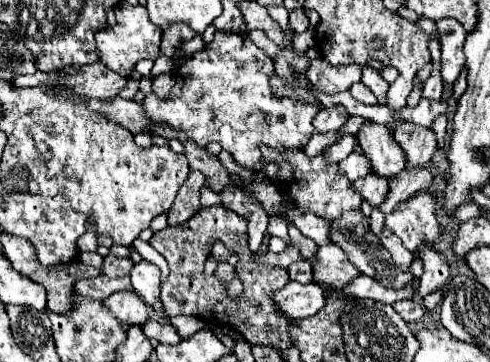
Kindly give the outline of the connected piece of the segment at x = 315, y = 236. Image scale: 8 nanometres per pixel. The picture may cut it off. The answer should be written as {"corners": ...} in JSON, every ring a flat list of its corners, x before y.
{"corners":[[291,209,289,211,291,221,295,223,295,227,309,239,313,239,319,247,321,245,331,245,331,237,329,237,329,225,331,221,325,221,321,217,317,217,315,213,301,213,299,209]]}

